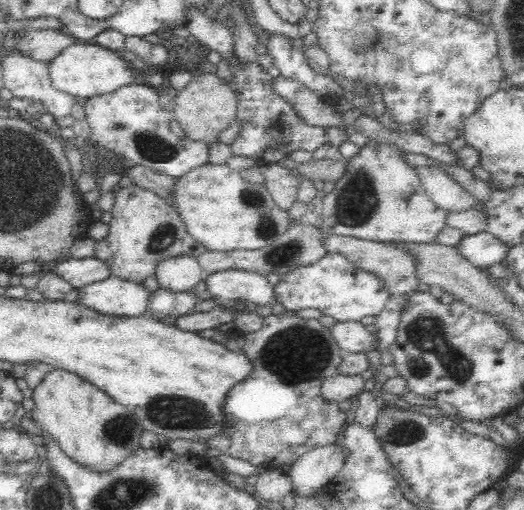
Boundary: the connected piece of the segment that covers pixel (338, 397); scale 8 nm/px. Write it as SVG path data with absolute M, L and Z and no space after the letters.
M337 372L323 381L323 396L329 402L340 402L348 400L353 395L360 395L365 392L365 383L361 374Z

